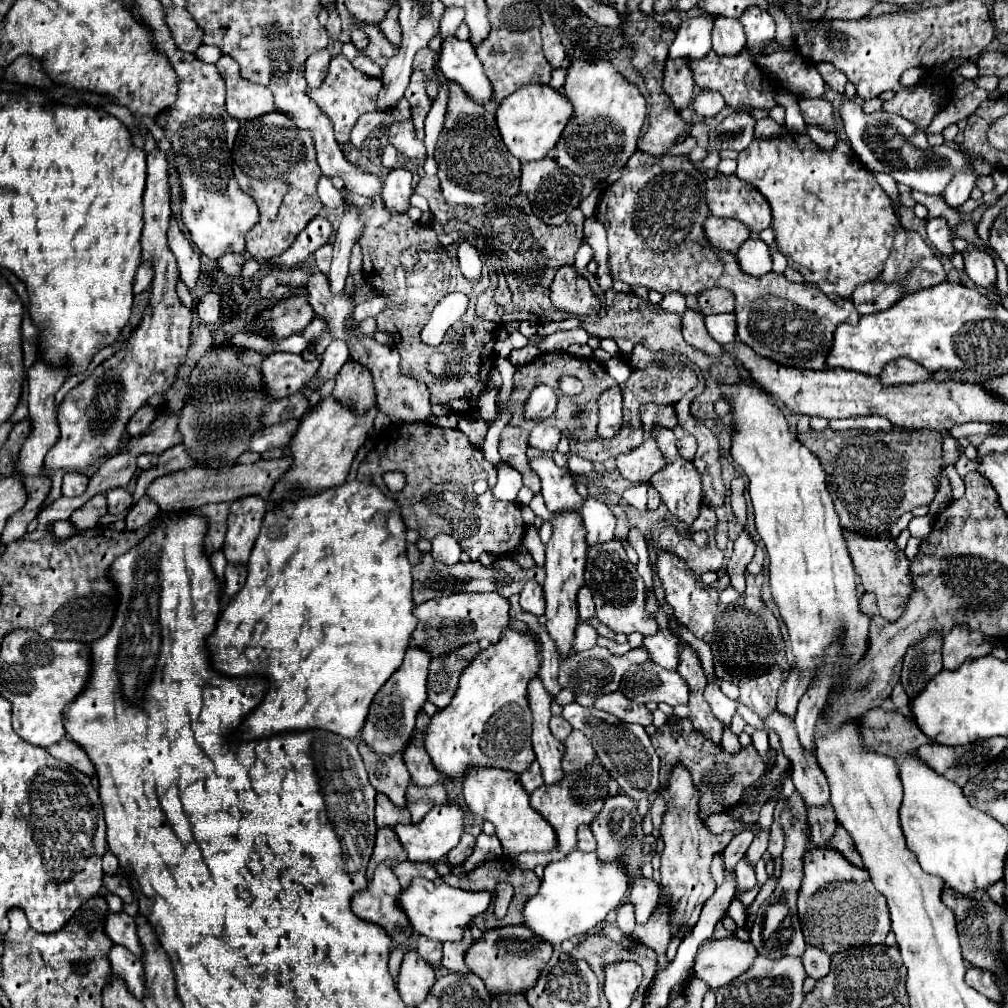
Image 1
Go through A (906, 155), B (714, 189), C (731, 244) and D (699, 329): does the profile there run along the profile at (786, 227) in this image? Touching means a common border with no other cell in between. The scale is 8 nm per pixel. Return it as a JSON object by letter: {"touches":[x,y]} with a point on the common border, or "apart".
{"A":{"touches":[858,157]},"B":{"touches":[760,192]},"C":"apart","D":"apart"}

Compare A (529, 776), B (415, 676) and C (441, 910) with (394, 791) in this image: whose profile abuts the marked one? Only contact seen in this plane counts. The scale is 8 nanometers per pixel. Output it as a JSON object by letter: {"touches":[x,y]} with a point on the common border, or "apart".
{"A":"apart","B":{"touches":[376,751]},"C":"apart"}

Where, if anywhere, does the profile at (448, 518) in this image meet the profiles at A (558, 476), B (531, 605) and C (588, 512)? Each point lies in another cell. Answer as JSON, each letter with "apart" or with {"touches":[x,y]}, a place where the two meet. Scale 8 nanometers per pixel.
{"A":"apart","B":"apart","C":"apart"}

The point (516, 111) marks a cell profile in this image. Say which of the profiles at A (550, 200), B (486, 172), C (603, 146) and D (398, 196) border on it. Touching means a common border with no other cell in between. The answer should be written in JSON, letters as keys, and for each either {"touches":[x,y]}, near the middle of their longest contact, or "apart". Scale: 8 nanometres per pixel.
{"A":{"touches":[535,160]},"B":{"touches":[502,139]},"C":{"touches":[568,119]},"D":"apart"}

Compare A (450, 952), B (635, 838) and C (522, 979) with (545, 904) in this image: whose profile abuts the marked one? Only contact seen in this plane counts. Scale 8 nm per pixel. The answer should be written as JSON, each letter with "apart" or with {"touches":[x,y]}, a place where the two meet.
{"A":"apart","B":{"touches":[601,860]},"C":{"touches":[538,936]}}

